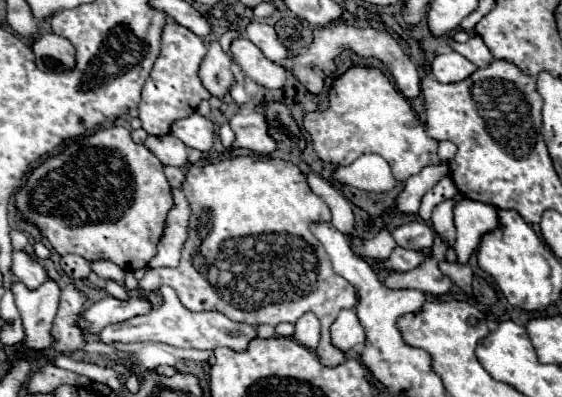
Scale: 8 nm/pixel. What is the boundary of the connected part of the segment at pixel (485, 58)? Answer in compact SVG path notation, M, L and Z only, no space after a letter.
M474 34L464 44L460 44L456 40L450 40L450 48L460 52L464 58L470 58L470 62L474 62L476 66L488 66L492 62L492 54L490 54L490 50L486 48L484 40L478 34Z

